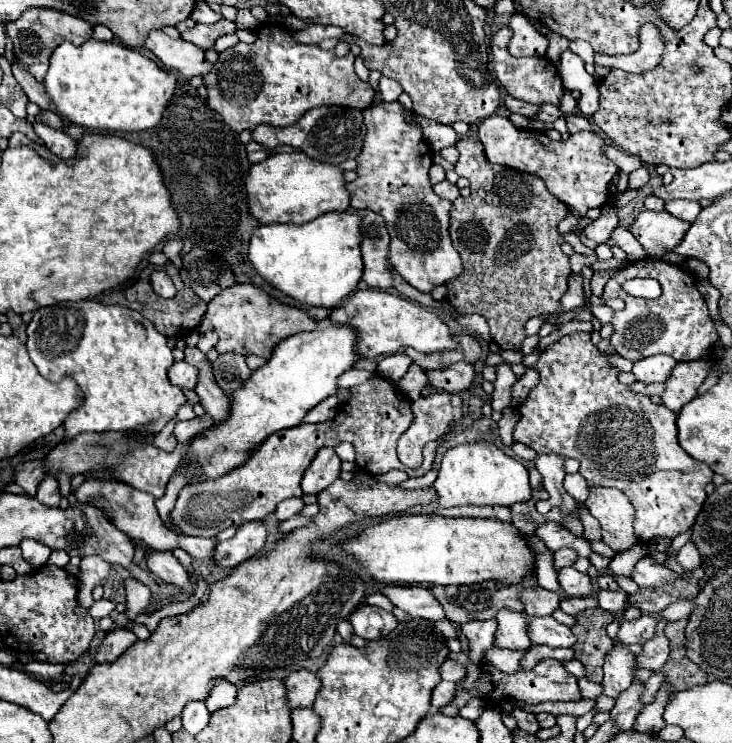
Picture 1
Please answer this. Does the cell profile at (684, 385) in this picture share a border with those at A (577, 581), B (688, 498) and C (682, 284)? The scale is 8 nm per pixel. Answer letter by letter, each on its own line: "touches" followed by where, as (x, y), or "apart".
A: apart
B: touches (669, 409)
C: touches (694, 360)

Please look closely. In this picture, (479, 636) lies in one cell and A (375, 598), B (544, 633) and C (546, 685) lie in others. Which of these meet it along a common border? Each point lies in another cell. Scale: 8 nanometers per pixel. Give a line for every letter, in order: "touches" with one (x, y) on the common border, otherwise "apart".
A: apart
B: apart
C: touches (477, 673)

